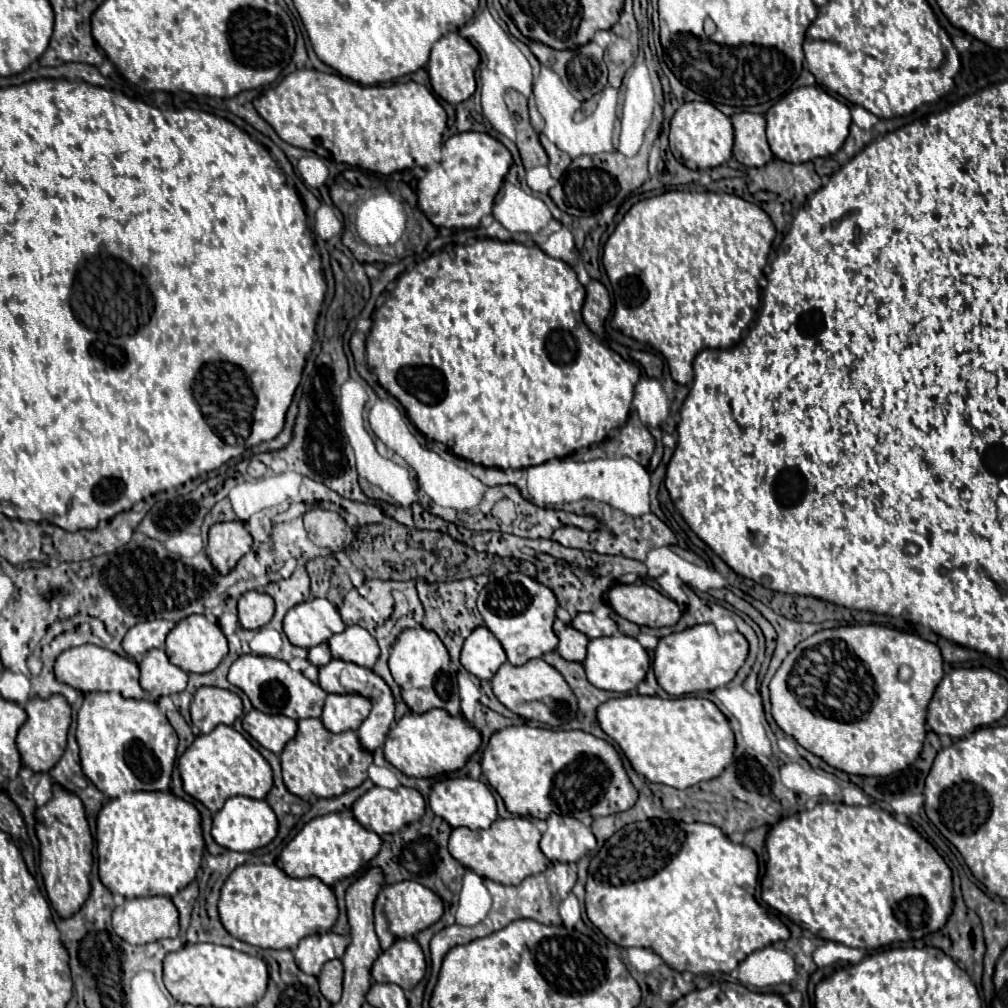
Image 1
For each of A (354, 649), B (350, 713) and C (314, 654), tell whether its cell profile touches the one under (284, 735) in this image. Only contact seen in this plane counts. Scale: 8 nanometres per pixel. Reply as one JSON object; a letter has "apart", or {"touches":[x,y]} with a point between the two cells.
{"A":"apart","B":"apart","C":"apart"}

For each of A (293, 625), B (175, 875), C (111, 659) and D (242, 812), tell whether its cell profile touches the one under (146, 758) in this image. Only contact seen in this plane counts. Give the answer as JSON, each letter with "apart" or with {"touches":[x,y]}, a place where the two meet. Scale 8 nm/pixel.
{"A":"apart","B":{"touches":[137,790]},"C":{"touches":[117,692]},"D":"apart"}

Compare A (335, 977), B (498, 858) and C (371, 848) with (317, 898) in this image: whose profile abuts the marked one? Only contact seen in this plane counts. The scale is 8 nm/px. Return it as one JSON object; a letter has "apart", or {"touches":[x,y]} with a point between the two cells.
{"A":"apart","B":"apart","C":{"touches":[303,878]}}

